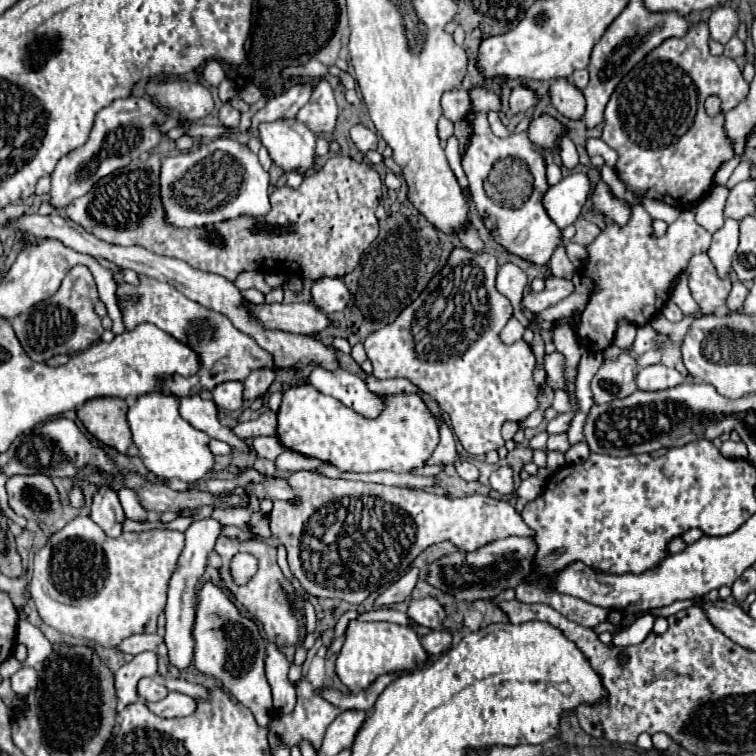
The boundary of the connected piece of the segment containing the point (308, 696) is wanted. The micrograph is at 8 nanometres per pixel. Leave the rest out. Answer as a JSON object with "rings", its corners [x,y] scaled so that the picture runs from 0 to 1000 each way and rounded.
{"rings":[[[397,899],[392,905],[394,929],[386,944],[362,944],[360,947],[360,968],[365,968],[384,989],[397,984],[399,976],[410,979],[415,989],[423,987],[423,979],[434,963],[434,958],[450,944],[444,934],[431,929],[418,910],[407,899]]]}

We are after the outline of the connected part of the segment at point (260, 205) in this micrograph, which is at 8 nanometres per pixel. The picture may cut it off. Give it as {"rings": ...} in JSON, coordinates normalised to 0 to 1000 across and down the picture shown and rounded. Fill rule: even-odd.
{"rings":[[[286,183],[278,190],[235,206],[222,206],[212,222],[212,267],[217,272],[217,291],[233,302],[257,302],[275,299],[315,286],[352,286],[357,280],[354,265],[357,230],[344,220],[341,206],[328,198],[325,190],[317,190],[307,183]]]}

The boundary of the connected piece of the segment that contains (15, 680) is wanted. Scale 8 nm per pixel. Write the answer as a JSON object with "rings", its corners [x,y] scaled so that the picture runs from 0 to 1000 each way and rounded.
{"rings":[[[26,884],[21,892],[16,892],[16,913],[24,921],[34,921],[40,913],[50,905],[50,889],[45,884]]]}

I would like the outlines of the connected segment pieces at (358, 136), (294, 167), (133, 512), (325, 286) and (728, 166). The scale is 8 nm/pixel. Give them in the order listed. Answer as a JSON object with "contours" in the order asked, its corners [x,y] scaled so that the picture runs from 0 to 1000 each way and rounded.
{"contours":[[[[471,164],[463,169],[463,183],[466,188],[474,193],[476,201],[487,201],[487,198],[497,198],[500,193],[500,180],[484,169],[481,164]]],[[[392,159],[344,164],[344,188],[376,228],[405,230],[418,217],[418,177]]],[[[161,643],[161,646],[156,648],[156,656],[159,656],[159,664],[161,664],[161,669],[164,669],[164,680],[167,680],[169,685],[175,685],[175,688],[193,688],[193,677],[190,677],[190,672],[185,669],[183,653],[180,653],[175,646]]],[[[426,365],[411,381],[411,397],[426,413],[439,415],[455,410],[455,405],[463,397],[463,389],[450,368]]],[[[980,205],[971,206],[968,210],[955,217],[955,220],[950,224],[944,233],[944,241],[946,243],[948,243],[947,246],[959,245],[963,241],[971,224],[980,214],[980,210],[981,210]]]]}

